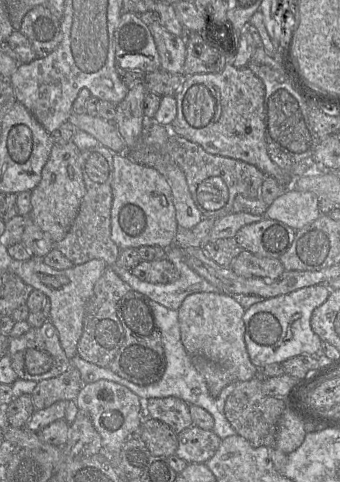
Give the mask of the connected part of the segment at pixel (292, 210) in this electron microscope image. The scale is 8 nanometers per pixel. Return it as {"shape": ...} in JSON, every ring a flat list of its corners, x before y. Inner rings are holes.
{"shape":[[287,188,265,211,264,217,299,230,320,217,318,196,310,191]]}

